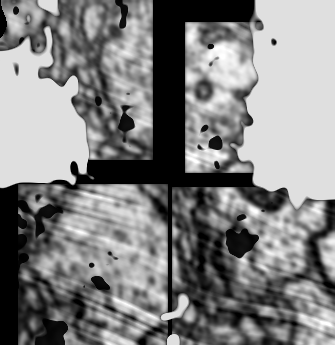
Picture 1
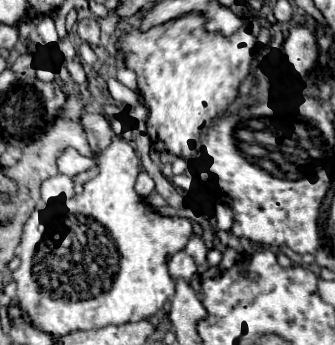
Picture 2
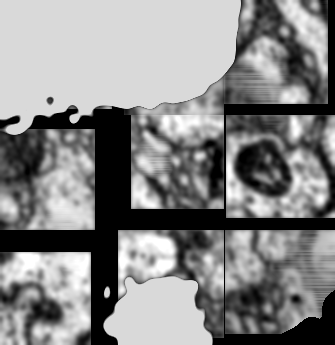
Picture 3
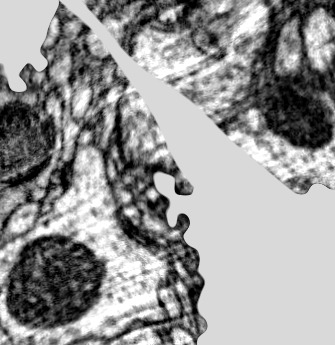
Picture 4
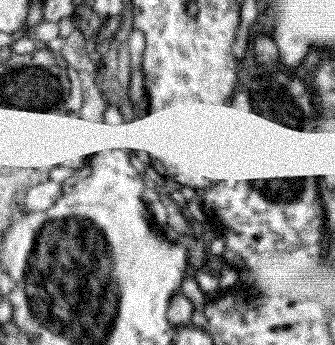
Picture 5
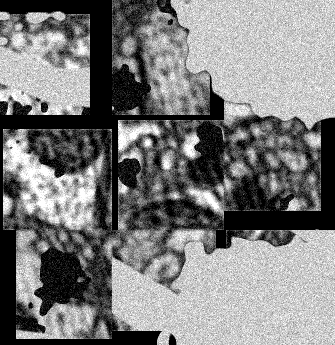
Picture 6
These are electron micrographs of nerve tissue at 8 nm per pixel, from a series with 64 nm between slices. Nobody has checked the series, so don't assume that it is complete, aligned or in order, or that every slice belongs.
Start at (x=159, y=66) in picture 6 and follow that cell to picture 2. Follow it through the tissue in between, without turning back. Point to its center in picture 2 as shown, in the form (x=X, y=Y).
(x=181, y=88)

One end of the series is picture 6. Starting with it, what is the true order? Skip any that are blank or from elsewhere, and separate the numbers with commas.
6, 2, 5, 4, 1, 3

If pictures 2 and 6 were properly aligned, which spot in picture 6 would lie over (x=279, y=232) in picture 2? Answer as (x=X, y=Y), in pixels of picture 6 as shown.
(x=61, y=218)

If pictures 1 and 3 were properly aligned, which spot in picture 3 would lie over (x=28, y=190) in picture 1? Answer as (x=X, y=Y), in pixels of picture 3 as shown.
(x=1, y=194)

